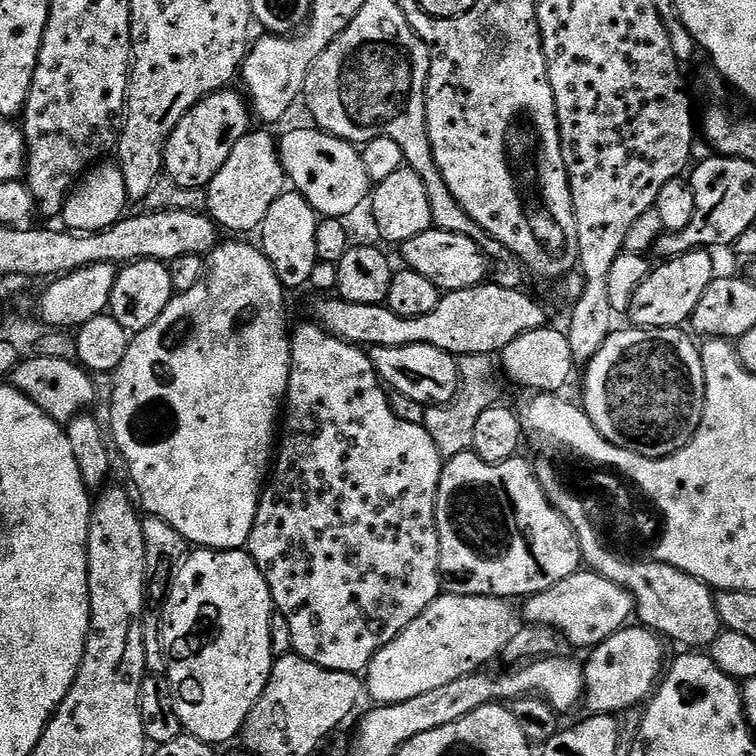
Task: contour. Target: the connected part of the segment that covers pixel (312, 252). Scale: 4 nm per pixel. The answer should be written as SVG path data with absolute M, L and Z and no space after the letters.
M286 190L272 203L270 210L266 210L266 218L258 229L258 244L285 289L305 287L310 274L314 274L314 266L318 262L317 234L318 213L298 191Z

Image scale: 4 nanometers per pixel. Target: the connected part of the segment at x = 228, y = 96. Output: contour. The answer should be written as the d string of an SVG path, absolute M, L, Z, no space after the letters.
M232 91L210 93L180 119L178 126L174 126L164 147L164 172L178 186L207 189L214 174L218 174L226 158L230 158L230 150L234 150L253 127L254 120L245 97L239 91Z

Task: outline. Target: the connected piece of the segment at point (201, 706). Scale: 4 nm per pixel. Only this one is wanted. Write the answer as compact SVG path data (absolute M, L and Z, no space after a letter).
M215 548L189 551L168 586L168 597L160 612L160 632L164 635L162 651L166 657L166 675L176 694L181 729L204 744L231 745L231 740L235 741L244 729L250 710L254 710L270 678L274 613L270 586L247 551L218 552Z

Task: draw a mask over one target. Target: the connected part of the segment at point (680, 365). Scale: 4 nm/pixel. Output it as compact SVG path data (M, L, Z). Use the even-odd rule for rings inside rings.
M627 326L613 331L602 350L594 354L584 372L584 413L614 446L642 454L646 458L662 458L682 450L694 438L704 413L704 375L697 341L680 328L638 328Z

